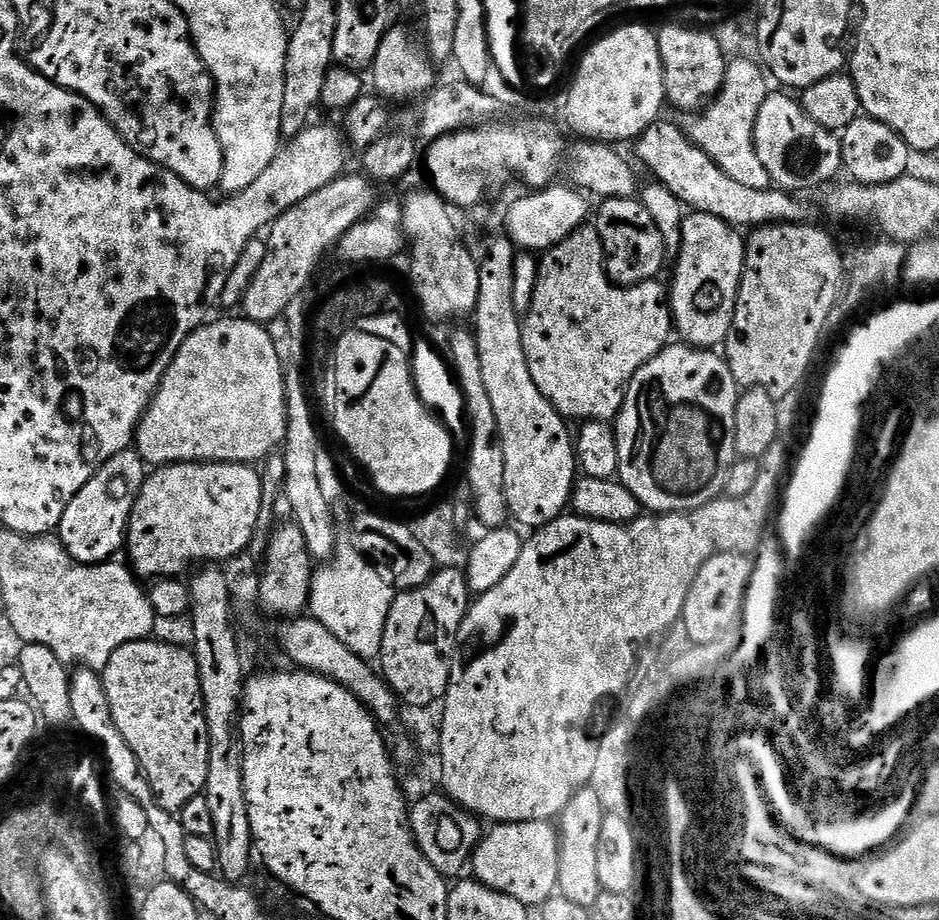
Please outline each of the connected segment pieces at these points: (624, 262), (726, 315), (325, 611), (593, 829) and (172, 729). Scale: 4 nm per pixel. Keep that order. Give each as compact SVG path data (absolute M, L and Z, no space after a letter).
M614 198L604 200L601 208L594 212L594 227L602 238L604 255L606 257L604 268L612 283L622 288L629 288L647 280L657 279L664 268L666 249L662 230L658 230L658 222L644 205L643 199Z
M689 211L680 229L682 242L676 258L676 277L670 283L674 328L689 345L712 350L723 345L732 332L744 264L748 261L746 240L731 224L705 212Z
M339 543L331 560L313 573L308 610L336 638L349 646L352 653L374 660L381 652L385 624L396 592L372 570L371 561L359 547L352 544Z
M584 785L564 808L558 820L560 834L558 886L561 895L576 904L594 904L602 891L597 868L598 844L606 815L602 796L603 793L599 789Z
M155 638L131 641L115 650L102 675L114 726L118 726L130 750L134 750L140 768L150 782L150 790L154 790L156 804L167 812L183 813L184 807L203 793L208 777L208 723L204 713L200 661L195 651Z

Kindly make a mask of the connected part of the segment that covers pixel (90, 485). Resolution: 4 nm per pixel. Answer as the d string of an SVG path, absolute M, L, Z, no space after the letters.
M119 452L95 472L78 494L74 494L58 529L58 539L74 561L84 565L106 563L117 555L115 552L119 548L121 551L125 547L128 523L145 479L146 465L139 452Z

